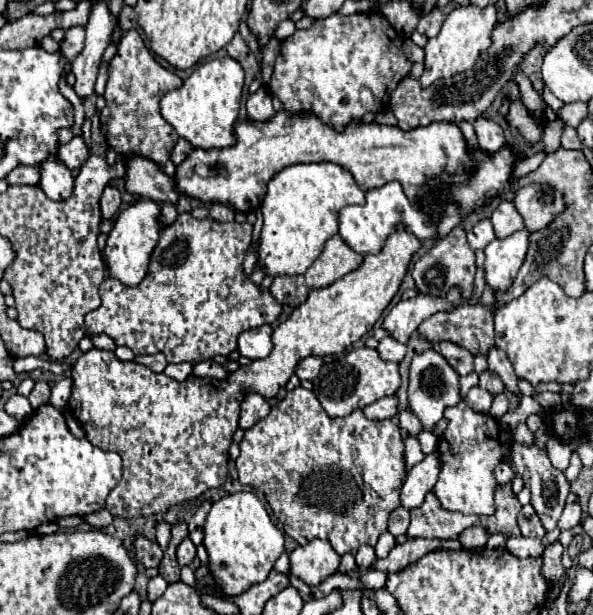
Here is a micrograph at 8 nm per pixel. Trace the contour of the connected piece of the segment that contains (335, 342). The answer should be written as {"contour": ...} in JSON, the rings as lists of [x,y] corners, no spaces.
{"contour":[[[398,226],[398,230],[386,240],[380,254],[366,254],[360,268],[352,270],[350,274],[346,274],[344,278],[336,280],[326,288],[312,290],[306,302],[294,308],[294,312],[284,322],[280,322],[276,332],[272,332],[274,346],[266,358],[252,360],[248,366],[240,366],[236,372],[230,372],[224,382],[216,378],[198,378],[194,374],[178,382],[168,378],[166,374],[156,374],[142,364],[122,362],[114,356],[114,352],[108,350],[84,352],[76,360],[72,370],[74,384],[68,406],[76,416],[76,420],[80,422],[80,426],[84,428],[84,432],[88,434],[88,440],[102,450],[118,452],[124,462],[124,478],[108,494],[106,510],[112,512],[114,518],[164,514],[168,512],[168,508],[176,504],[198,498],[208,488],[222,486],[228,476],[228,468],[226,468],[228,448],[232,444],[234,426],[238,424],[240,402],[246,398],[246,394],[258,392],[260,396],[270,400],[278,394],[282,386],[286,386],[300,360],[304,360],[306,356],[340,354],[344,352],[344,348],[352,346],[358,338],[362,338],[376,324],[384,308],[398,292],[408,262],[418,248],[420,248],[420,240],[408,234],[404,226]]]}

